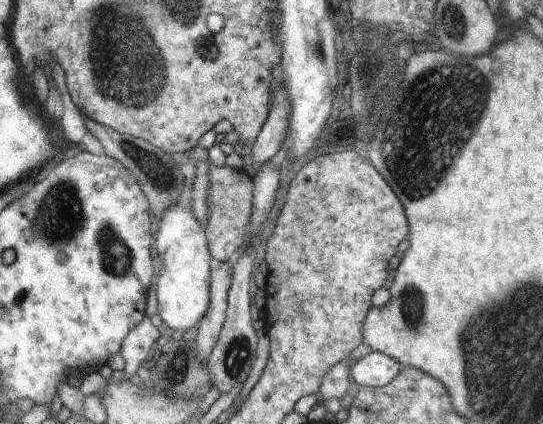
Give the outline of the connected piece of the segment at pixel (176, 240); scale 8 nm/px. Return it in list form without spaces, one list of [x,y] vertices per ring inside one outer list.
[[[180,202],[166,208],[159,219],[156,232],[156,251],[161,259],[159,278],[156,280],[156,299],[167,333],[182,329],[185,331],[200,323],[208,309],[208,245],[204,231],[200,229],[194,214]]]

